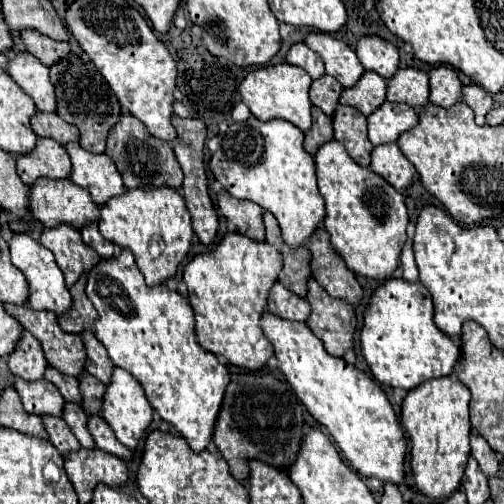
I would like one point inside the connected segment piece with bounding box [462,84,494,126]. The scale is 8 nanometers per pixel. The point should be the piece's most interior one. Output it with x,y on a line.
479,100

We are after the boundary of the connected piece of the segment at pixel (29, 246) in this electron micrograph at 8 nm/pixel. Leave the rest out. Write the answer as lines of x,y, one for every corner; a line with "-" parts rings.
14,234
8,244
10,244
12,264
16,268
20,268
22,274
28,278
28,284
30,284
28,304
34,310
48,310
48,312
54,312
56,316
68,314
72,310
72,296
64,284
62,270
54,262
54,254
50,250
46,250
44,246
40,246
36,240
32,240
28,234

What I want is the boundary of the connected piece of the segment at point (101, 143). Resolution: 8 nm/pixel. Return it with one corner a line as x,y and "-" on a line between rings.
68,58
50,68
52,84
56,86
56,98
58,98
58,116
76,126
80,130
80,146
92,154
104,154
106,150
106,138
108,130
116,126
122,106
102,74
96,70
96,66
86,58

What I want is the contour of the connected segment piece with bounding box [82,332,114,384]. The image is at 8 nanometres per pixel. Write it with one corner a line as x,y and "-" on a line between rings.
84,332
82,340
84,340
86,352
88,352
86,372
90,372
92,376
96,376
100,382
108,384
108,378
112,378
112,366
114,366
114,362
110,362
108,352
102,348
102,344
96,340
96,336
92,332

